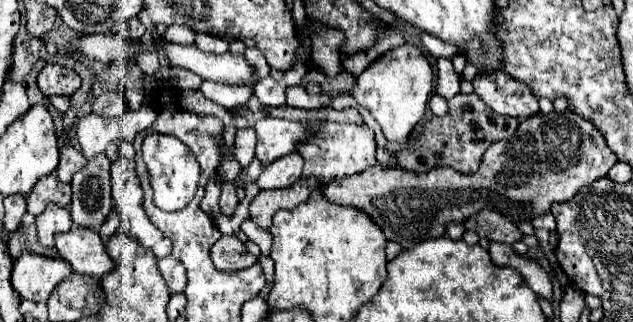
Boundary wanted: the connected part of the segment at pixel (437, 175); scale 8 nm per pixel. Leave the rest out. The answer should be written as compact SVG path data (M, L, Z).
M551 112L551 114L529 116L529 120L521 120L517 132L511 138L491 144L483 156L481 168L475 174L465 176L461 172L455 172L453 168L447 168L447 166L431 168L427 172L371 166L355 176L343 176L341 180L331 180L327 184L321 184L317 178L301 178L289 188L261 190L259 196L249 206L249 214L251 214L251 220L259 228L269 230L273 224L273 214L277 210L293 210L299 204L305 204L313 192L321 192L321 196L333 204L353 206L353 208L365 212L383 230L387 240L395 240L403 248L413 248L413 244L443 236L447 222L463 222L481 210L501 212L513 224L531 222L533 218L549 212L553 202L567 202L583 186L589 186L591 182L599 180L601 176L607 176L609 168L615 162L617 162L617 156L613 156L613 152L609 150L609 146L605 144L603 136L597 132L597 128L593 128L593 124L581 120L581 116L573 116L571 112Z

